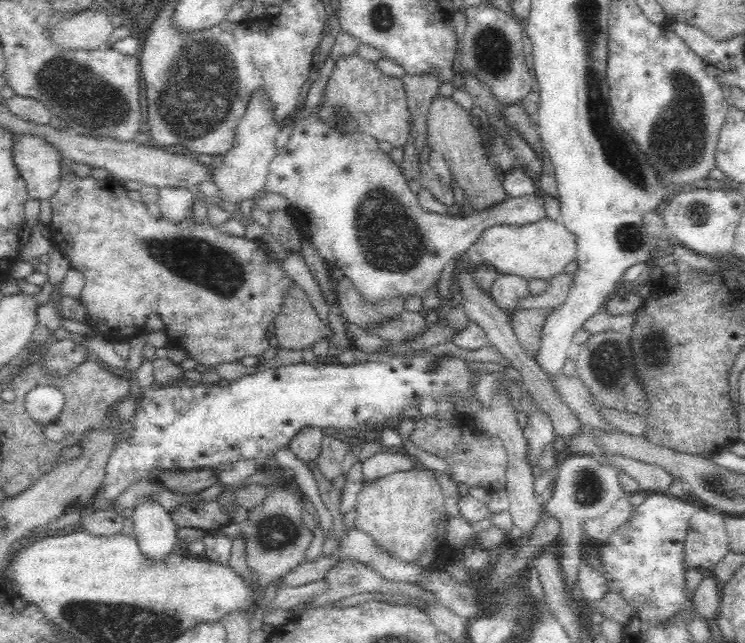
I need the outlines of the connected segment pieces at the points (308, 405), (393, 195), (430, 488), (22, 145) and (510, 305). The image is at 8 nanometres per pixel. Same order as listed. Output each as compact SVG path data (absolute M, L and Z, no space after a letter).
M428 355L414 356L413 358L406 357L406 356L404 356L403 358L392 358L391 360L389 360L386 363L368 362L368 364L357 364L357 363L355 363L355 364L350 364L347 366L342 365L342 363L340 363L340 362L321 362L317 367L312 367L308 364L297 363L297 364L292 364L292 365L287 365L287 366L280 366L280 367L274 368L274 369L270 368L264 372L258 372L258 373L252 374L252 375L246 375L246 376L239 378L238 380L232 382L232 384L218 384L217 386L213 386L212 388L209 388L209 389L204 388L204 386L195 386L195 384L193 384L193 383L191 383L191 384L182 383L182 384L179 384L177 386L166 386L163 388L156 387L156 388L149 390L148 392L144 392L142 394L142 398L143 398L142 402L138 408L138 412L135 413L134 420L131 422L132 426L134 426L134 428L132 428L132 430L131 430L131 434L133 435L133 438L128 442L118 441L119 445L118 445L117 449L113 450L113 452L109 456L109 460L108 460L107 466L105 468L106 474L105 474L105 478L103 481L104 489L101 491L99 498L102 498L102 500L107 500L107 503L112 502L112 498L116 498L117 497L116 494L118 494L118 492L120 494L120 492L122 492L122 490L124 490L124 488L126 488L130 484L132 484L132 482L136 482L136 480L140 480L141 478L146 478L146 472L148 472L148 470L150 470L150 468L166 468L167 470L172 469L172 470L177 470L177 471L210 468L210 469L216 469L216 470L222 471L222 470L224 470L224 468L226 468L226 466L228 466L228 464L232 464L232 463L238 462L240 460L248 460L248 458L256 458L257 460L261 460L263 463L268 462L268 460L273 457L278 446L286 446L289 444L289 441L292 440L292 436L294 436L294 434L296 434L296 430L298 430L298 428L300 428L300 426L310 426L310 424L312 424L313 426L320 426L325 431L331 431L332 432L332 430L335 428L342 428L342 429L354 429L357 432L361 431L362 433L364 432L364 430L368 426L368 424L378 424L379 426L381 426L383 428L387 425L390 425L392 420L400 421L402 419L402 415L400 414L400 412L402 412L403 409L410 407L411 405L414 405L414 407L417 407L417 408L422 408L422 406L428 406L428 404L426 404L426 400L438 400L442 394L447 394L447 392L449 395L453 396L455 394L455 392L467 391L467 383L470 382L470 379L469 379L468 367L466 367L466 363L467 363L466 361L464 361L463 359L460 359L460 358L452 358L452 357L448 357L448 356L442 356L442 357L438 358L436 356L428 356Z
M317 111L308 114L308 116L304 116L300 122L294 125L293 130L290 130L288 142L284 144L283 148L279 148L277 152L273 161L269 164L267 179L263 190L268 193L280 194L288 200L289 208L292 208L292 212L296 214L298 221L304 225L306 236L314 240L314 244L320 249L324 257L334 259L338 272L346 273L348 276L352 277L352 281L354 281L354 285L360 289L360 293L366 295L366 297L370 297L370 299L383 297L384 295L393 295L394 293L402 293L404 296L406 296L406 294L419 294L422 296L430 284L440 276L448 260L452 257L459 256L459 254L464 251L468 251L470 246L474 244L474 241L484 232L484 228L500 223L536 222L546 216L545 201L539 191L535 194L512 197L506 203L496 206L494 210L486 210L486 212L482 212L482 214L468 213L466 216L452 217L444 213L428 213L424 211L419 204L418 196L413 194L412 190L408 187L406 183L407 180L404 178L398 164L392 160L392 156L390 156L388 152L384 152L384 150L380 148L380 140L376 139L376 137L368 133L368 131L354 129L354 127L346 129L346 127L340 125L338 121L324 119Z
M400 470L362 485L357 496L355 525L366 530L381 544L416 561L424 550L438 550L446 545L448 514L444 508L444 495L436 477L430 470Z
M36 136L13 138L9 157L24 181L29 198L40 202L50 199L60 180L59 154L54 147Z
M497 273L489 288L488 295L507 312L517 308L517 302L528 296L526 279L512 273Z

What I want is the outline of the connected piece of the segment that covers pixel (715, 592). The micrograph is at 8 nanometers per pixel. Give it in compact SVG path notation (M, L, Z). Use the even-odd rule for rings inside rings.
M704 570L703 579L694 590L693 596L694 610L700 618L707 620L718 614L724 585L725 582L720 581L713 571Z

